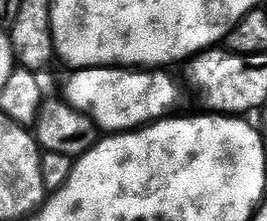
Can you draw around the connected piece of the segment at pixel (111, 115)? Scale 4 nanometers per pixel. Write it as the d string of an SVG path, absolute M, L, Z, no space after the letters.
M132 66L82 68L73 71L63 95L108 134L130 132L163 120L180 100L180 88L164 70L137 70Z

